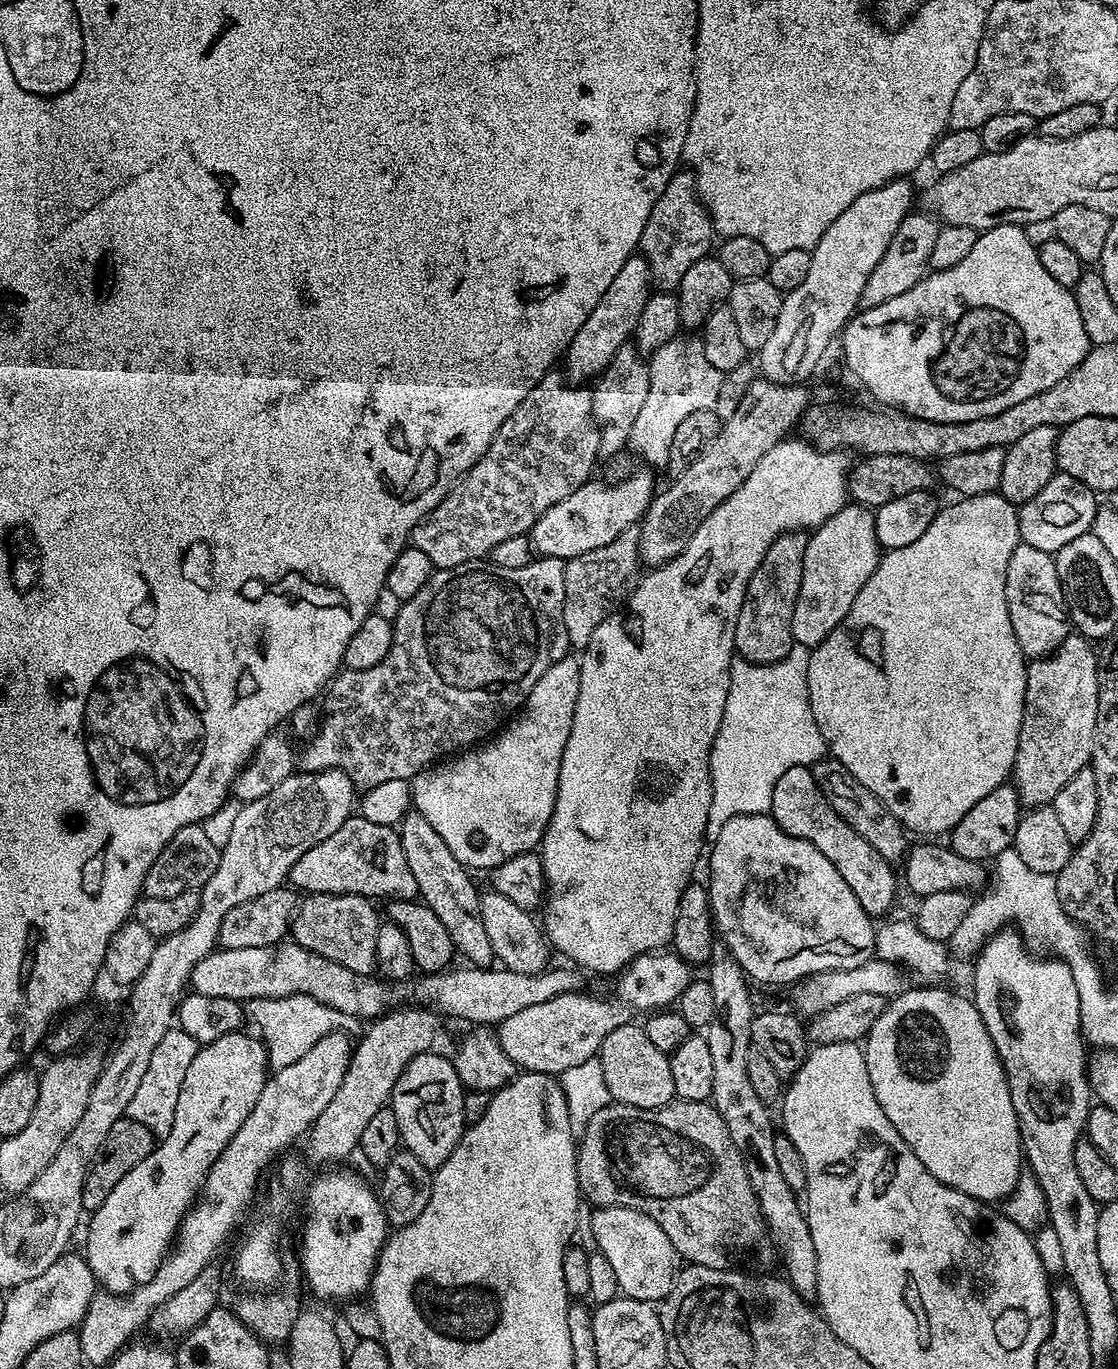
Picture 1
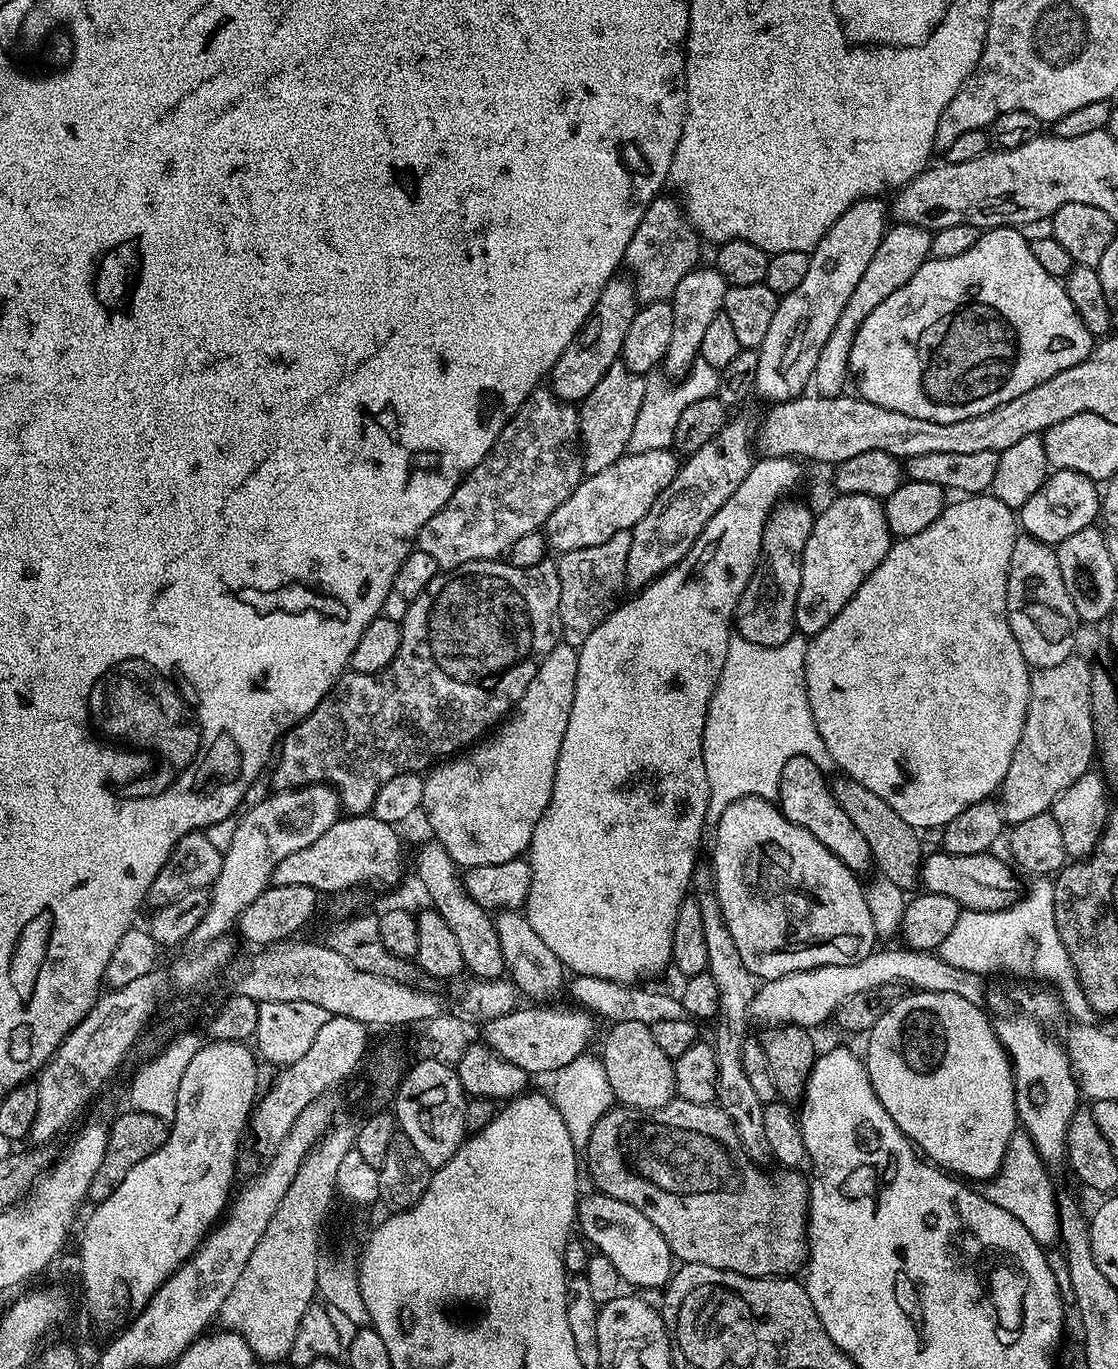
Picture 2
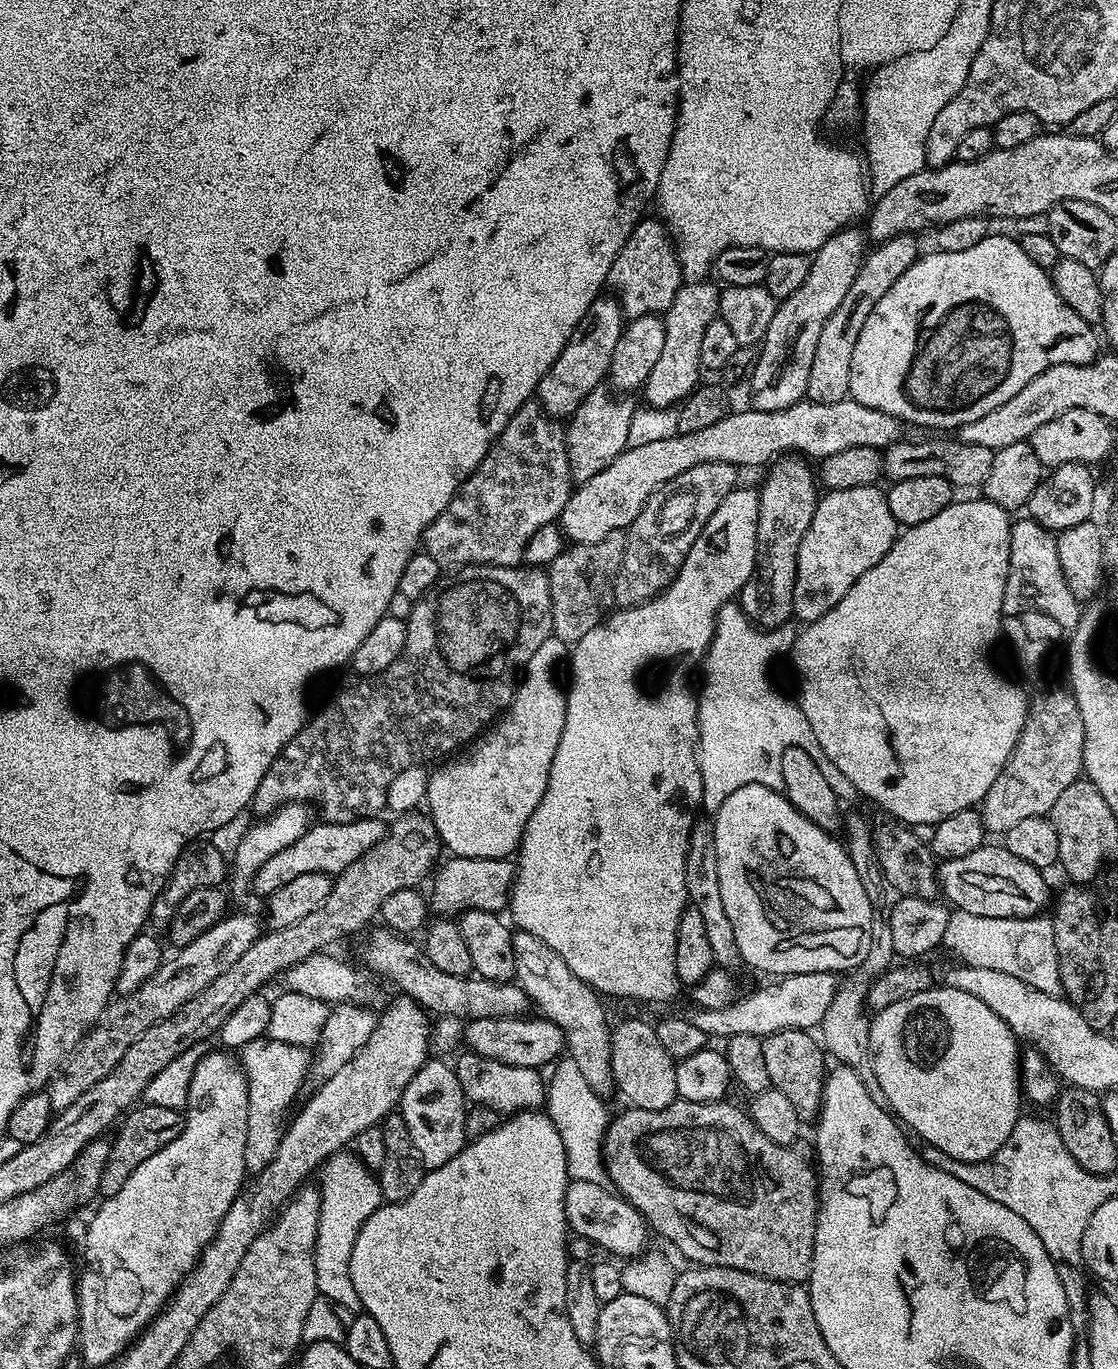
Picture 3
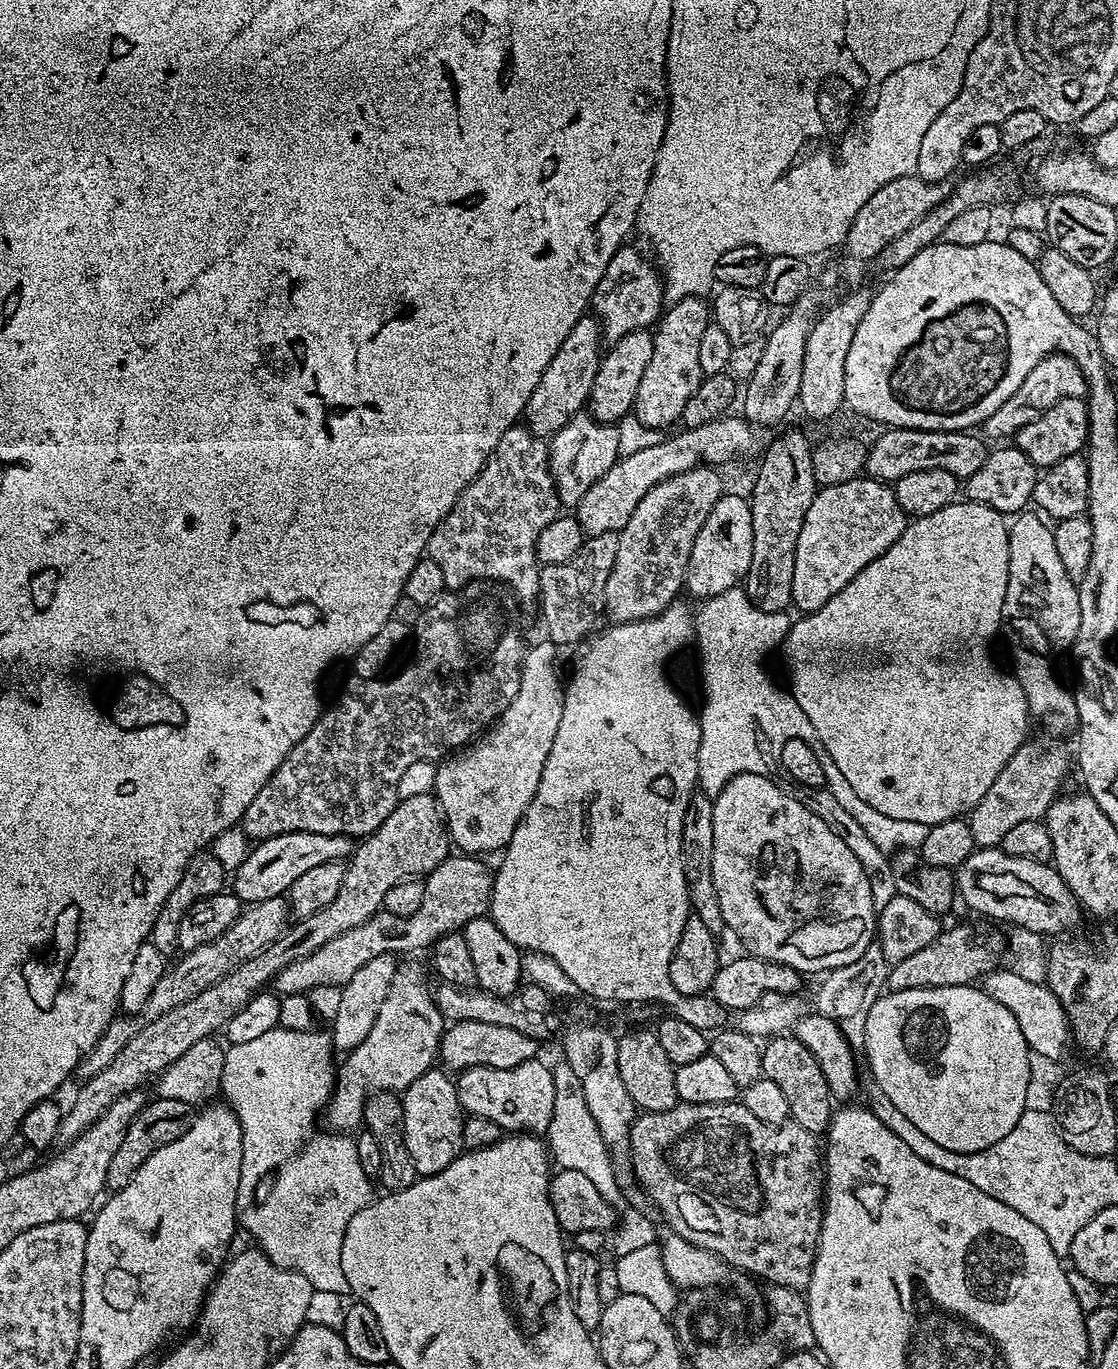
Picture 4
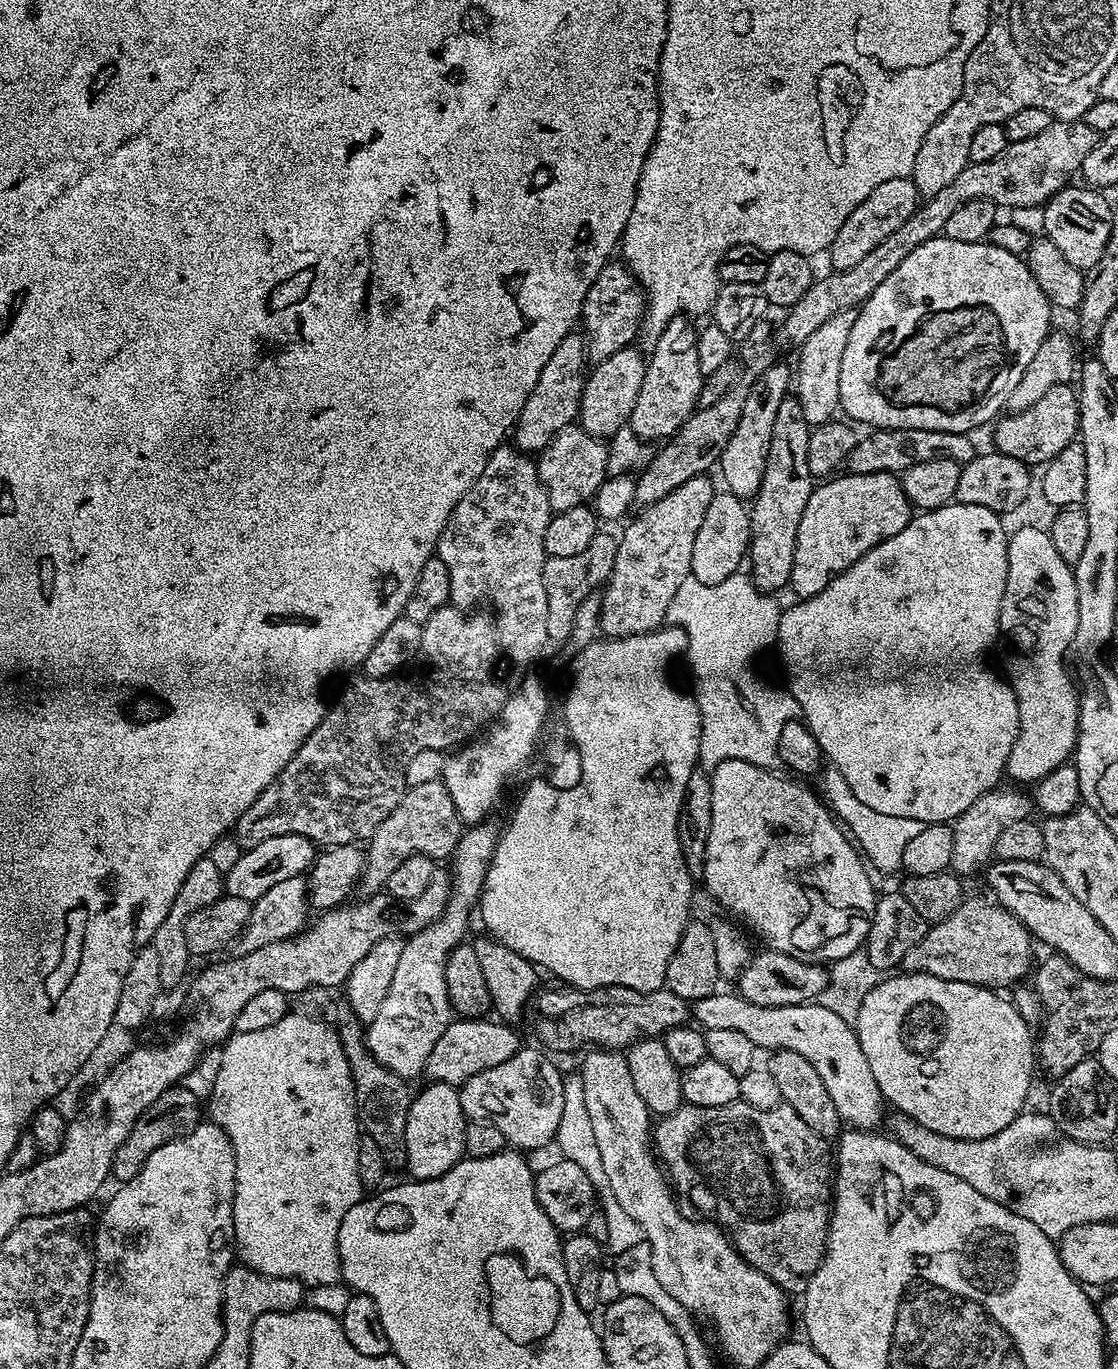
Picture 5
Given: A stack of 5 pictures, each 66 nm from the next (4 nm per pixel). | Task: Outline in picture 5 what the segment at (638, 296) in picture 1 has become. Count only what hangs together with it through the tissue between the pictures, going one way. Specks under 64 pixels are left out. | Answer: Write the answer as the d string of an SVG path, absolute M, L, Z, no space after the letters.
M579 331L569 332L562 342L558 342L558 350L550 354L550 362L542 366L542 374L538 374L538 383L530 398L526 398L526 406L522 406L520 416L516 419L514 429L515 447L522 452L538 454L568 424L573 423L580 415L580 403L584 393L586 379L586 345Z

